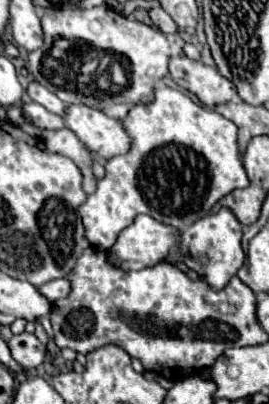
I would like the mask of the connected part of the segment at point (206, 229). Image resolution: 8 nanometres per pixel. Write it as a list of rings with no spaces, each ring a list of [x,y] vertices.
[[[222,207],[218,213],[204,215],[200,221],[194,223],[194,229],[184,229],[180,233],[180,245],[168,255],[166,261],[184,259],[188,253],[188,267],[194,269],[208,285],[222,289],[228,279],[232,279],[238,269],[244,265],[244,251],[242,251],[242,225],[232,213],[232,209]]]

